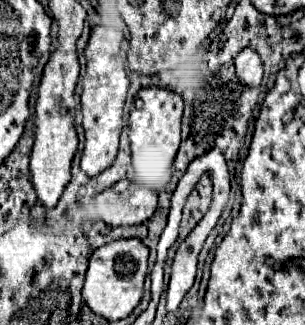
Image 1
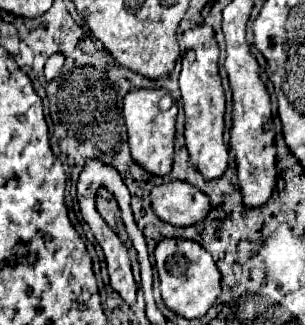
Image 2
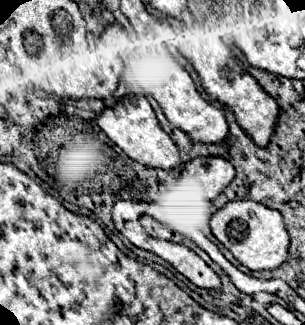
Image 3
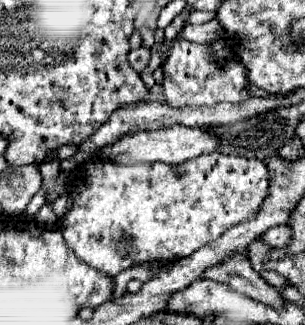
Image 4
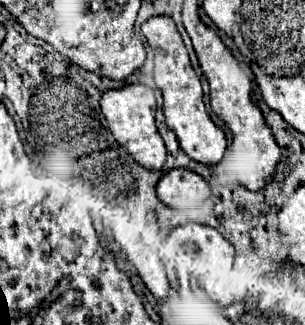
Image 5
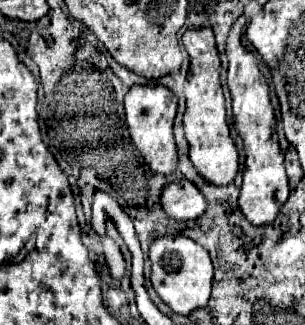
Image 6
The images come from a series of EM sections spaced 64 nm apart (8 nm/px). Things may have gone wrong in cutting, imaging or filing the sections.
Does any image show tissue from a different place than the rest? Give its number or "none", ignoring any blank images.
4

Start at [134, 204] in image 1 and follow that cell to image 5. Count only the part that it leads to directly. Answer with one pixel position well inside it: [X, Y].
[181, 189]

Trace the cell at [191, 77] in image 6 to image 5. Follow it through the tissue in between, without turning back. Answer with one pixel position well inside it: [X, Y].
[201, 139]

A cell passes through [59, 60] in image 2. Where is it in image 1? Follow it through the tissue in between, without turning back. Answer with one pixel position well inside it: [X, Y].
[248, 69]

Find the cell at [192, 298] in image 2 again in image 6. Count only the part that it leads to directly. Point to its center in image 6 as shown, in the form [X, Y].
[183, 272]

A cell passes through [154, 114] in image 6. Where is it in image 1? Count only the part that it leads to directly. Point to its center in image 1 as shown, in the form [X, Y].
[155, 126]

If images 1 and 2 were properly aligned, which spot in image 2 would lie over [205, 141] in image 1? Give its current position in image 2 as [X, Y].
[99, 141]

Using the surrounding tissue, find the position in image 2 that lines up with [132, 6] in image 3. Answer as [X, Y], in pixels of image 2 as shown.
[234, 26]

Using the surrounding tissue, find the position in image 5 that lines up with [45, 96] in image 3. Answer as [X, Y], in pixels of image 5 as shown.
[60, 58]

